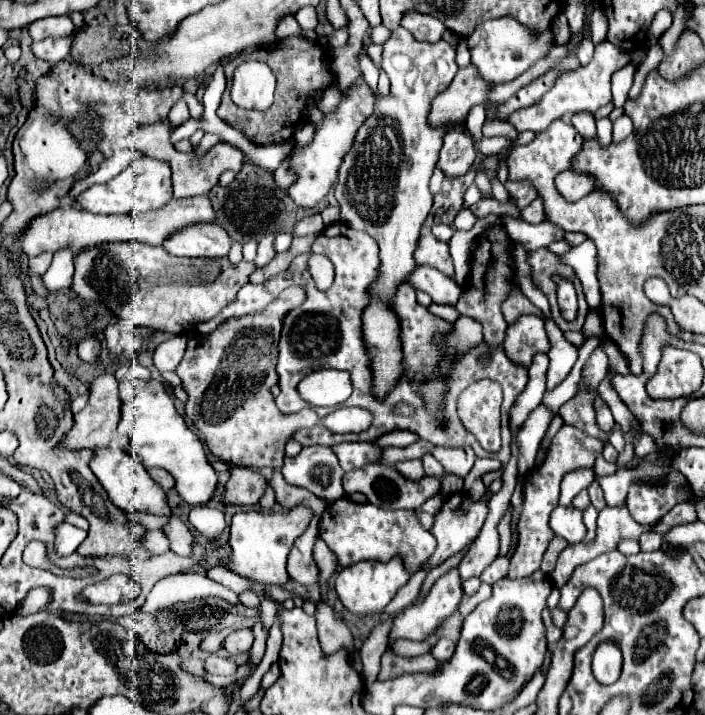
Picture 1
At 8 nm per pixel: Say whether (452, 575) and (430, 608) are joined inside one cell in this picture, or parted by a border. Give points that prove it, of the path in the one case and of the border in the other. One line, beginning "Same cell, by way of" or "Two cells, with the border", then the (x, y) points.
Same cell, by way of (434, 601)

